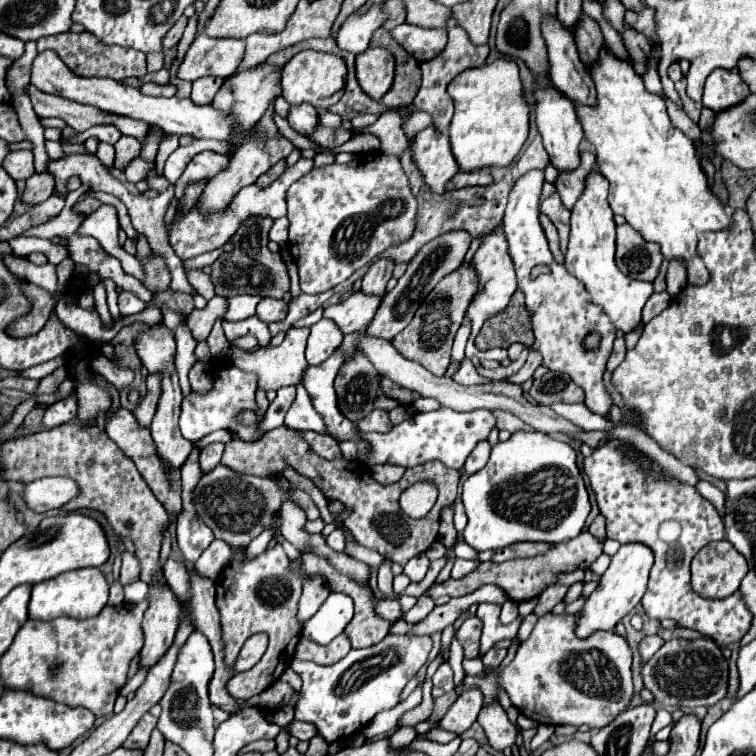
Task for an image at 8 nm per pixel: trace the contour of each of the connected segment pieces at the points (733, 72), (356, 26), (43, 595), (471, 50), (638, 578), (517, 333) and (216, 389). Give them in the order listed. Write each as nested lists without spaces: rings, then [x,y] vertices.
[[[715,69],[705,81],[703,105],[713,111],[721,111],[743,101],[747,95],[747,83],[739,77],[737,69]]]
[[[381,5],[373,7],[367,15],[349,15],[347,21],[341,25],[337,35],[337,45],[345,51],[351,51],[355,55],[367,51],[371,35],[381,27],[383,23],[383,11]]]
[[[79,569],[71,573],[61,573],[51,581],[43,581],[33,587],[29,599],[29,617],[35,621],[53,621],[71,611],[75,619],[91,619],[99,615],[99,611],[107,605],[109,585],[99,569]]]
[[[453,27],[449,29],[449,41],[447,41],[447,47],[433,59],[429,61],[423,61],[421,63],[421,75],[423,75],[423,83],[421,83],[421,89],[419,93],[415,95],[413,99],[413,107],[417,111],[427,111],[431,117],[433,117],[433,127],[443,131],[449,127],[451,123],[451,117],[453,117],[453,101],[451,97],[447,95],[447,85],[465,69],[469,67],[477,67],[477,65],[483,65],[485,59],[487,59],[487,53],[489,53],[489,47],[487,45],[473,45],[467,37],[467,33],[461,29],[461,27]]]
[[[621,545],[621,549],[611,557],[609,569],[601,575],[599,587],[587,597],[583,609],[579,611],[579,625],[577,625],[577,637],[589,637],[593,631],[605,629],[611,631],[645,595],[647,591],[647,579],[653,565],[653,553],[647,549],[647,545]]]
[[[517,289],[511,297],[509,307],[487,319],[483,329],[475,339],[477,349],[493,349],[493,347],[509,347],[513,343],[525,343],[531,347],[535,343],[535,333],[531,333],[531,313],[527,313],[527,305],[523,305],[523,291]]]
[[[217,363],[219,369],[215,369],[213,377],[213,389],[207,395],[197,395],[191,393],[189,397],[183,399],[181,403],[181,415],[179,415],[179,427],[185,439],[189,441],[199,441],[201,437],[205,437],[207,433],[215,431],[215,429],[229,429],[233,433],[233,437],[243,439],[243,441],[253,441],[255,439],[255,427],[243,427],[235,421],[235,415],[241,409],[255,409],[255,387],[257,387],[257,377],[253,373],[245,373],[241,369],[235,369],[233,365],[223,365]]]

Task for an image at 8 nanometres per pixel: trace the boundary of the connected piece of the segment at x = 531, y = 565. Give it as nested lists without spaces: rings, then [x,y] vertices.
[[[583,531],[579,537],[575,537],[575,539],[567,541],[567,543],[555,545],[545,555],[513,559],[513,561],[499,563],[499,565],[495,565],[493,561],[487,561],[487,563],[481,563],[473,573],[465,575],[463,579],[447,579],[447,581],[441,584],[435,583],[426,592],[434,600],[445,595],[449,597],[461,597],[465,593],[475,591],[481,585],[495,583],[495,585],[499,585],[499,587],[505,589],[505,593],[507,593],[509,599],[513,599],[513,601],[527,601],[527,599],[535,597],[539,591],[543,591],[547,585],[553,585],[557,573],[589,567],[603,553],[603,543],[605,543],[605,539],[597,539],[589,531]]]

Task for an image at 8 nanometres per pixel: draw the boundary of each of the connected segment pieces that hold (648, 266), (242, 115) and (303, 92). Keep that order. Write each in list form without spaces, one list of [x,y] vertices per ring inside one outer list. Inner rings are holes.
[[[631,225],[617,227],[617,267],[625,271],[625,275],[641,281],[653,281],[657,277],[663,255],[659,253],[659,245],[651,241],[643,241]]]
[[[261,63],[259,67],[245,69],[239,75],[225,81],[223,87],[219,89],[219,93],[215,95],[213,105],[215,105],[215,109],[219,109],[219,113],[239,113],[239,125],[255,125],[255,121],[259,121],[259,117],[267,109],[269,101],[277,95],[281,95],[279,69],[275,69],[273,65]]]
[[[301,51],[283,67],[281,73],[283,97],[289,105],[309,103],[315,109],[329,109],[341,99],[341,91],[345,87],[345,75],[347,75],[347,67],[341,57],[321,51]]]

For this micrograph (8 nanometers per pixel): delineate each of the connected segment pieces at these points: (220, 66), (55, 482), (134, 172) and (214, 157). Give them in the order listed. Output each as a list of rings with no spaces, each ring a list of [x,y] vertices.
[[[205,33],[195,35],[179,71],[179,79],[195,81],[205,75],[229,77],[241,63],[245,53],[243,39],[213,39]]]
[[[43,477],[39,481],[31,481],[23,485],[21,497],[25,499],[27,507],[35,513],[45,513],[49,509],[59,509],[67,501],[77,495],[75,481],[67,477]]]
[[[137,157],[127,165],[123,172],[129,182],[137,183],[144,180],[147,173],[153,168],[155,168],[155,163],[147,163],[145,160]]]
[[[203,151],[201,155],[195,155],[193,161],[187,165],[185,173],[181,175],[181,179],[175,183],[175,195],[181,197],[183,189],[189,181],[197,181],[203,177],[213,177],[217,175],[221,169],[225,169],[227,165],[227,157],[219,155],[219,153],[211,153],[211,151]]]

